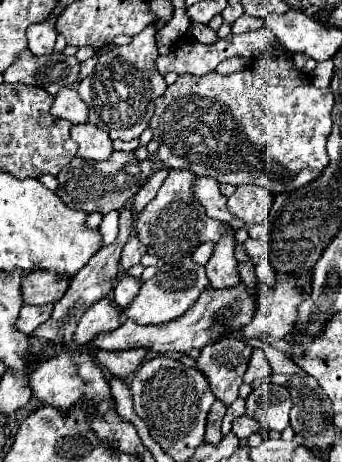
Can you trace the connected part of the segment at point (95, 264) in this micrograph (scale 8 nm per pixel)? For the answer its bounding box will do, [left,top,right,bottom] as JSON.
[34,208,134,344]

